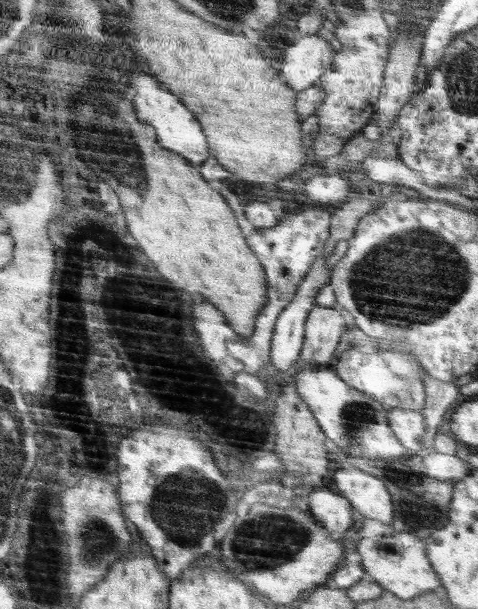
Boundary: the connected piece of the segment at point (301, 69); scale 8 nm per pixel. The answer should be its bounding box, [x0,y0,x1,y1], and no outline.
[281,34,335,92]

